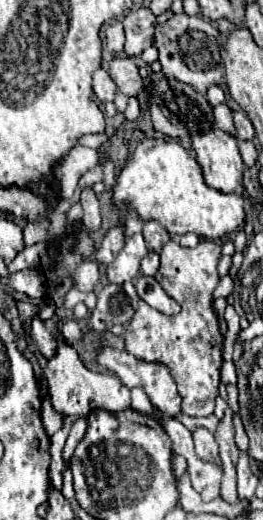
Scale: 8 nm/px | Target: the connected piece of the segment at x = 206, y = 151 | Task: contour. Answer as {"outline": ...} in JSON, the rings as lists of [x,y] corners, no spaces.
{"outline":[[[211,127],[193,137],[193,149],[209,187],[231,193],[241,185],[243,159],[233,135],[219,127]]]}

